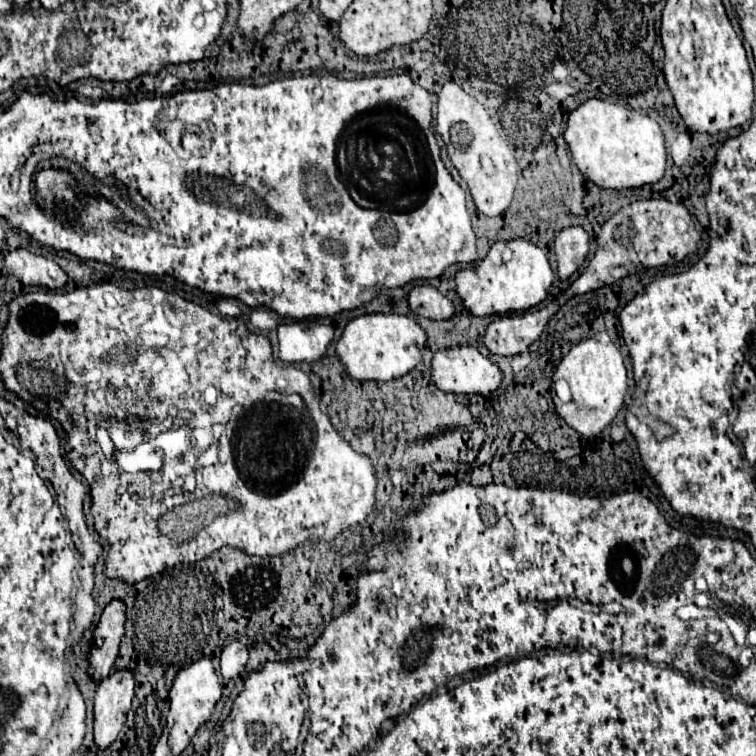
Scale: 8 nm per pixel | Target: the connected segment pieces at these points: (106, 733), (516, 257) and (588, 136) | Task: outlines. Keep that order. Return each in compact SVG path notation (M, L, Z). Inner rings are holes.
M114 671L106 677L94 697L94 743L106 751L122 731L134 697L134 677L130 671Z
M510 239L494 243L480 265L462 269L456 275L456 293L472 315L484 317L536 307L548 297L552 283L554 271L548 261L548 253L528 239Z
M588 99L568 117L564 139L578 169L598 187L640 189L664 177L666 147L660 125L646 113L602 99Z

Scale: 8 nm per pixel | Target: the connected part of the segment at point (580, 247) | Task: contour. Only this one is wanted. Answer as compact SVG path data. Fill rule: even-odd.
M568 227L558 233L556 241L556 263L560 279L568 279L572 273L584 265L590 251L590 235L582 227Z

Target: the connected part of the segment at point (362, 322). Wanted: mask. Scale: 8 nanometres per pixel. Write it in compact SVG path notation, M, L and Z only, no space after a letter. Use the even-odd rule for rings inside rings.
M362 315L352 319L336 345L336 353L346 365L346 371L354 379L366 381L394 381L410 373L422 359L426 345L424 329L408 315Z

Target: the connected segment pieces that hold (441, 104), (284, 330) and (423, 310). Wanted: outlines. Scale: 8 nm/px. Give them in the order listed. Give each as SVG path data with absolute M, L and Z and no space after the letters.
M444 83L438 93L436 121L436 131L446 143L450 161L458 169L460 177L468 183L478 211L486 217L502 215L512 203L512 195L518 183L518 163L508 143L500 137L498 129L490 121L486 109L456 83Z
M314 319L280 323L278 325L278 355L286 363L314 363L320 361L334 339L332 325Z
M432 285L414 287L408 295L408 303L416 315L428 317L428 319L438 319L438 321L440 319L452 319L456 313L452 299L442 295Z

